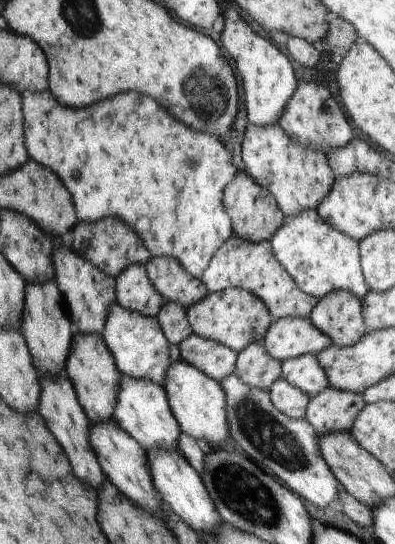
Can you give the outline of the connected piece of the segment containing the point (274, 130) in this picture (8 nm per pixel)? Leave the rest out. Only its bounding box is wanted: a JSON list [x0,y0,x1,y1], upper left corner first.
[241,123,337,218]

